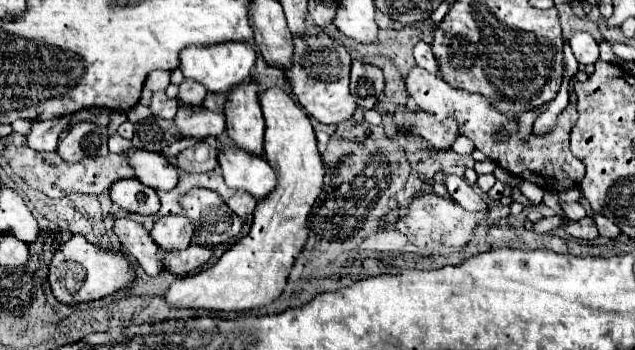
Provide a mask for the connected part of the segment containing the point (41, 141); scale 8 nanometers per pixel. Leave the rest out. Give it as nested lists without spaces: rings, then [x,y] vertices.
[[[72,114],[54,118],[48,122],[34,122],[30,134],[26,136],[26,144],[38,152],[54,152],[60,142],[60,134],[66,130],[66,126],[72,122]]]

